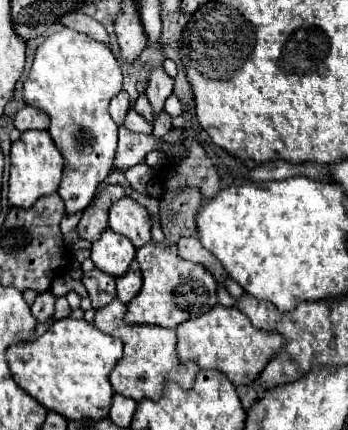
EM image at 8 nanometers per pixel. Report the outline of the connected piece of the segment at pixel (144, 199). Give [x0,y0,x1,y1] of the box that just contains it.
[131,191,161,226]

